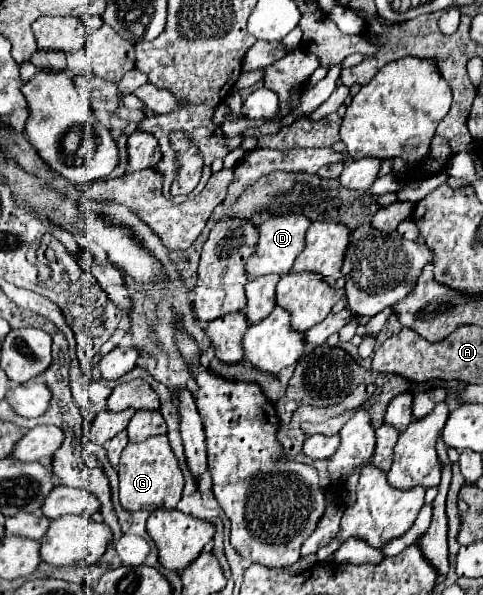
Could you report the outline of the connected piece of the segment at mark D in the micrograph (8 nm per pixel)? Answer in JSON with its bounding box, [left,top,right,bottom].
[247,215,309,277]

